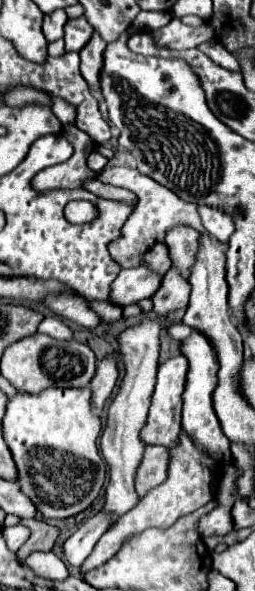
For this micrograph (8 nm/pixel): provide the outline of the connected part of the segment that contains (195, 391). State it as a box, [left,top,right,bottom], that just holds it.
[179,331,231,467]

